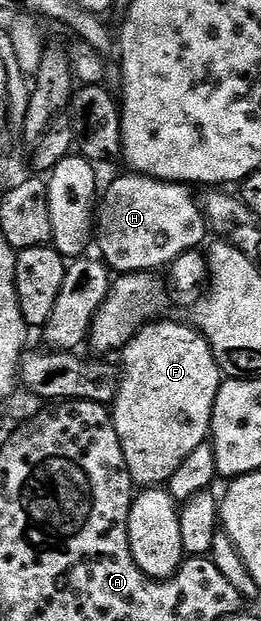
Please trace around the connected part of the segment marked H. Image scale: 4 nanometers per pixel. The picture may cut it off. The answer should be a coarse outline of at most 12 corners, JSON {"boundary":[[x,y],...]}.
{"boundary":[[124,174],[93,237],[119,275],[196,250],[209,230],[180,182]]}

